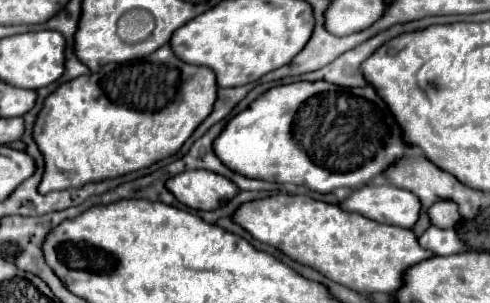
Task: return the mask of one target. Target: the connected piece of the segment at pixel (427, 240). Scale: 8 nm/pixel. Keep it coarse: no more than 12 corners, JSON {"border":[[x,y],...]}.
{"border":[[428,227],[418,239],[434,255],[468,251],[454,229]]}

